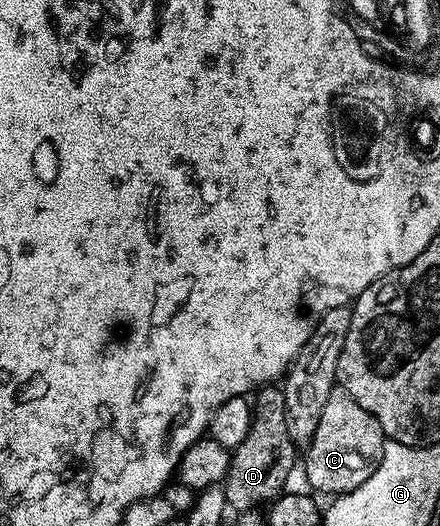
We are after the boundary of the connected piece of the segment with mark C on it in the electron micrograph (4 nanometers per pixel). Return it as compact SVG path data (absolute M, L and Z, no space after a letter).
M340 385L333 387L301 463L309 489L316 494L325 493L328 497L353 492L378 467L386 442L378 419L367 413Z

